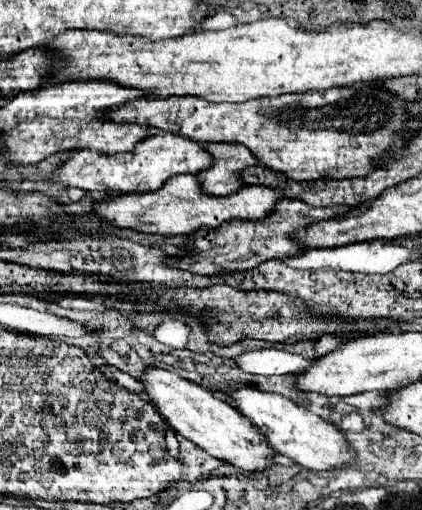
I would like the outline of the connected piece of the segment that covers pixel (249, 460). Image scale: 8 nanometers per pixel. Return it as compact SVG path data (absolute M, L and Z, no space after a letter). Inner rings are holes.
M149 366L141 372L141 384L145 394L149 396L151 404L157 408L157 412L163 416L163 420L183 438L195 442L201 446L207 454L221 458L225 462L231 462L233 466L253 472L253 470L263 470L273 464L273 452L265 438L255 430L255 426L241 416L233 406L229 406L225 400L219 400L213 396L213 392L205 390L203 386L183 380L181 376Z

